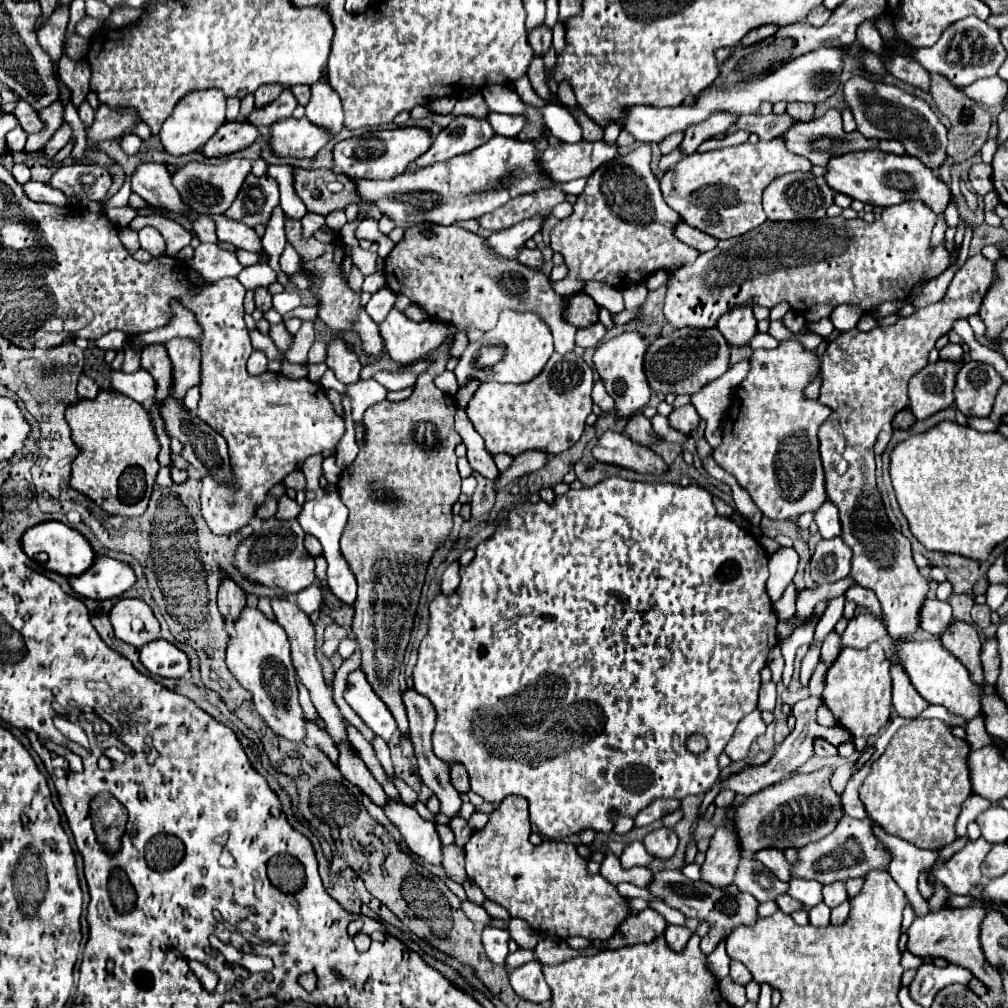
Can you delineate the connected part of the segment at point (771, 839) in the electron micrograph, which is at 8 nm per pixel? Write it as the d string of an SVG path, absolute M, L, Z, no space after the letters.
M825 766L811 774L795 774L761 792L749 796L743 804L735 808L733 824L739 834L739 844L743 850L763 850L763 848L801 848L809 842L817 842L837 826L843 816L841 794L837 794L829 780L833 776L833 766Z

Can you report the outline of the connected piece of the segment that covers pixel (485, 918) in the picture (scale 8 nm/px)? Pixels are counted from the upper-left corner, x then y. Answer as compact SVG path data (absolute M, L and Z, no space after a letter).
M463 902L461 904L461 908L463 908L463 912L469 916L469 920L473 920L475 924L479 924L479 926L489 926L491 924L491 916L487 914L487 910L483 908L483 906L477 906L477 904L473 904L473 902Z

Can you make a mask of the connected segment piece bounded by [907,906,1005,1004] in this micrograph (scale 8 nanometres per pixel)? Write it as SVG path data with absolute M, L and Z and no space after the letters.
M969 906L969 908L947 908L941 912L929 912L923 918L915 918L915 922L909 926L909 940L907 950L917 956L931 956L931 958L945 958L951 964L961 964L973 972L977 980L981 980L987 986L987 996L991 1004L1001 1004L1003 984L999 972L985 960L981 954L981 920L985 920L987 910L981 906Z

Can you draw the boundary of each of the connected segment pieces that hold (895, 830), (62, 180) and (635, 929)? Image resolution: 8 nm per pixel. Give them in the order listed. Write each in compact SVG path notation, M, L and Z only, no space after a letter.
M917 718L909 726L899 728L897 734L891 738L887 750L871 764L873 768L859 788L859 796L867 810L867 816L877 822L887 834L903 838L917 848L941 850L943 846L955 842L955 824L961 814L961 804L971 796L971 776L967 766L969 750L969 742L953 736L949 726L937 718Z
M61 164L51 176L51 186L63 190L67 196L77 196L85 200L103 200L111 188L111 176L93 164Z
M647 908L643 912L627 916L609 940L594 940L592 946L601 948L601 950L609 950L609 948L615 950L615 948L623 948L623 946L629 946L629 944L651 942L651 940L663 936L665 928L667 928L665 918L659 912Z

